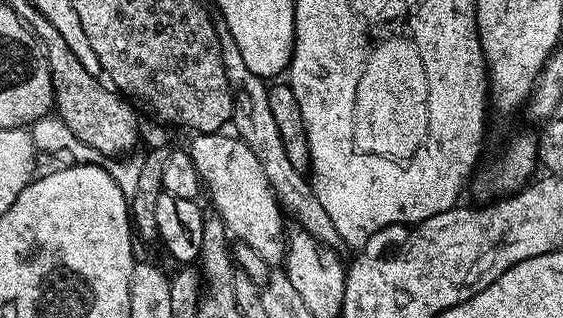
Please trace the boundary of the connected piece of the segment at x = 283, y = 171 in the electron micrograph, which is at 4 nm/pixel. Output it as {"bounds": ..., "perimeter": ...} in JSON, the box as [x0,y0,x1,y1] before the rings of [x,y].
{"bounds":[218,26,341,249],"perimeter":[[[220,26],[218,32],[219,48],[221,49],[221,57],[225,65],[225,77],[229,81],[229,89],[231,90],[234,134],[238,136],[238,138],[243,139],[245,145],[249,145],[249,149],[253,149],[253,153],[257,153],[257,161],[261,161],[261,169],[265,169],[265,177],[269,177],[271,188],[275,190],[275,197],[279,201],[280,208],[282,208],[288,216],[291,214],[292,217],[299,222],[296,224],[298,224],[302,231],[312,235],[314,239],[322,243],[323,246],[332,249],[338,248],[341,240],[337,233],[337,229],[333,225],[333,221],[329,221],[329,213],[325,213],[324,207],[321,206],[321,201],[317,201],[315,191],[311,188],[308,176],[302,171],[293,169],[293,164],[290,163],[289,157],[285,153],[285,145],[281,145],[281,133],[277,133],[277,124],[273,121],[273,112],[269,110],[268,84],[261,76],[249,73],[248,67],[245,66],[244,59],[241,58],[241,49],[237,49],[237,41],[233,41],[229,29]]]}

